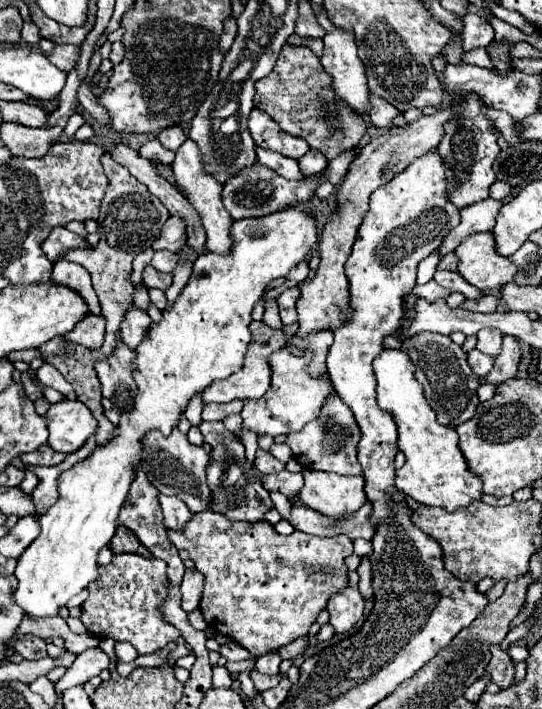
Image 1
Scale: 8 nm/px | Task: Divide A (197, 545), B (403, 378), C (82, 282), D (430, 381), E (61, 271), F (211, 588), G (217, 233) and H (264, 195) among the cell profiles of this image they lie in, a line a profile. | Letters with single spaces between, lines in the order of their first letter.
A F
B
C E
D
G
H

